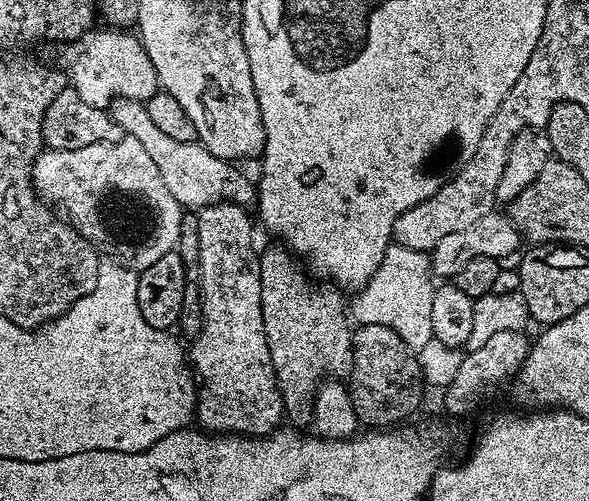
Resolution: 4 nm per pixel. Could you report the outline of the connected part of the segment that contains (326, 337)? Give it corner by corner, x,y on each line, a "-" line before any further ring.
278,247
263,250
260,255
260,305
264,317
264,337
268,337
268,353
272,353
272,369
276,369
285,418
295,428
302,429
313,424
314,396
323,382
329,379
349,380
354,340
352,319
348,314
347,296
339,288
326,281
315,281
305,270
302,272
298,268
299,260
289,250

